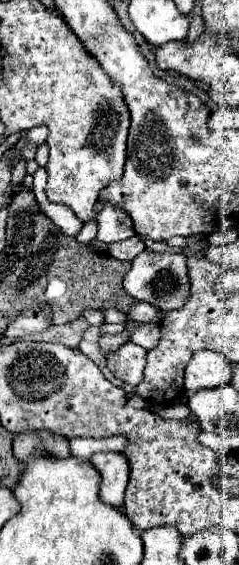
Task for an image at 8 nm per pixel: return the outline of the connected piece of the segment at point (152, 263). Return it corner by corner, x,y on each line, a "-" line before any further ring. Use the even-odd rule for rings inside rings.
152,250
140,252
132,260
132,268
124,276
124,288
136,300
148,302
160,310
182,308
190,296
190,278
188,278
186,256
184,254
158,254

